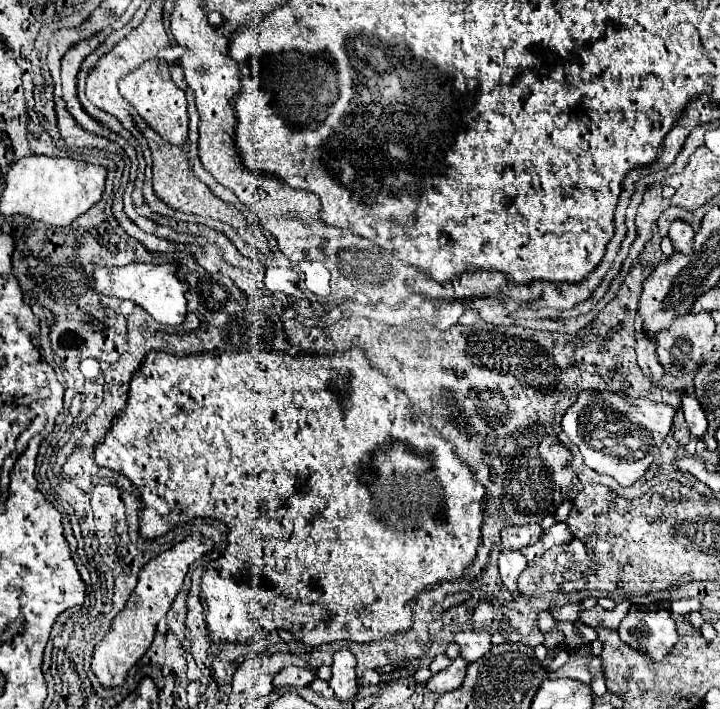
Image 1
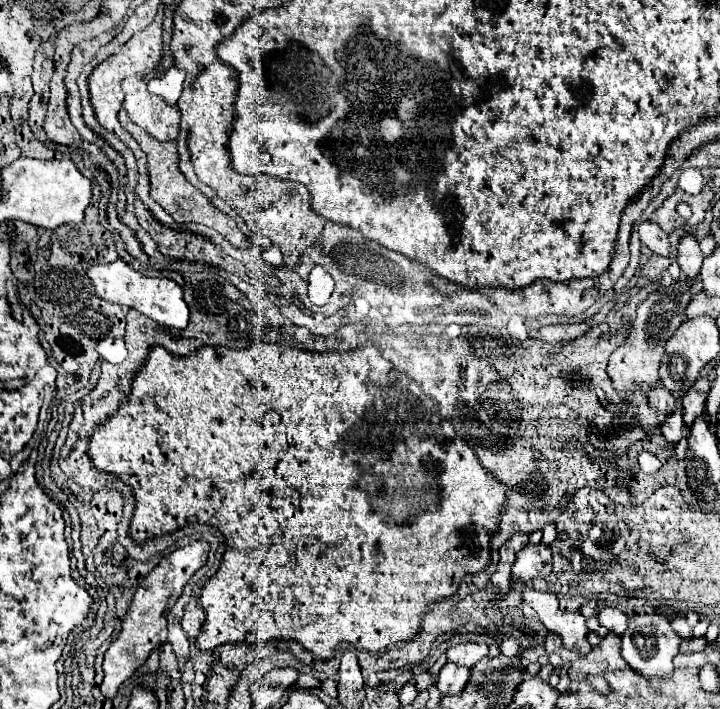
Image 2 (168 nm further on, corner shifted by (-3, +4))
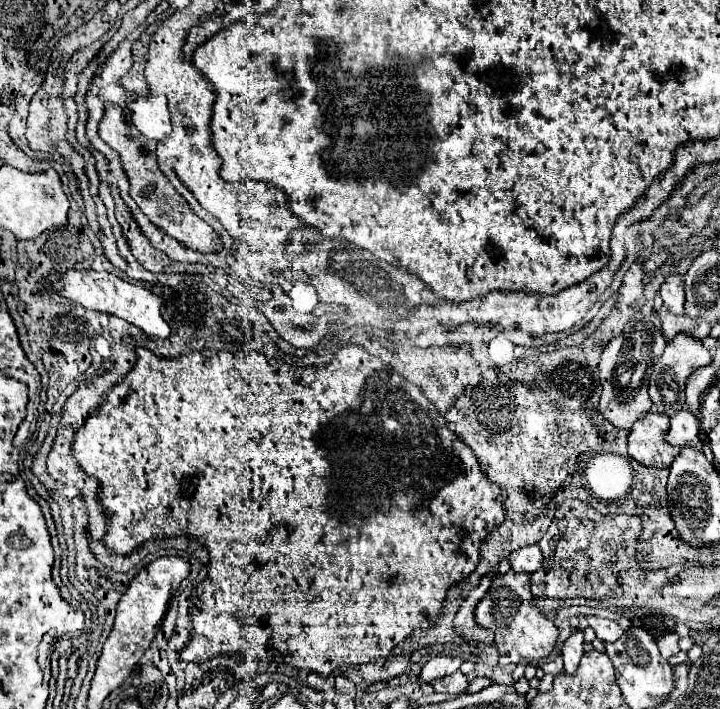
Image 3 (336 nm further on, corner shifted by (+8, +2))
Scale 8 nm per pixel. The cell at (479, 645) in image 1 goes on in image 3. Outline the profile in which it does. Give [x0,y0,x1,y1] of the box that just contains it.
[419,656,461,684]

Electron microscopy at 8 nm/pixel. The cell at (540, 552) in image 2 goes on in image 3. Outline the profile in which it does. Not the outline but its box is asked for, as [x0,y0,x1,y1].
[475,570,559,666]

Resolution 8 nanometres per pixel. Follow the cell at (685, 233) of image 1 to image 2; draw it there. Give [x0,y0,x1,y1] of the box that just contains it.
[678,234,702,284]

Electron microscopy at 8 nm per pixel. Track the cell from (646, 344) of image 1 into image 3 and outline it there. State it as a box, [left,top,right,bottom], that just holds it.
[627,410,681,468]

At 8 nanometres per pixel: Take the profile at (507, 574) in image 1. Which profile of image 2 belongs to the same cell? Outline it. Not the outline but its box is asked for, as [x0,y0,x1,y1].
[520,584,592,654]

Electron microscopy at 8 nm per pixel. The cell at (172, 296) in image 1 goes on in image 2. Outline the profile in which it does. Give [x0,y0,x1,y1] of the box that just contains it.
[88,260,190,328]

